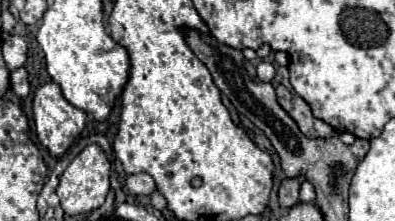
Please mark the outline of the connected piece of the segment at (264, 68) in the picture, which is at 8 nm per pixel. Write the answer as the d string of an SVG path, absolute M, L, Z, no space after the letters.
M261 62L261 64L257 64L257 78L259 78L261 82L271 82L273 74L275 74L275 68L273 68L271 62Z

